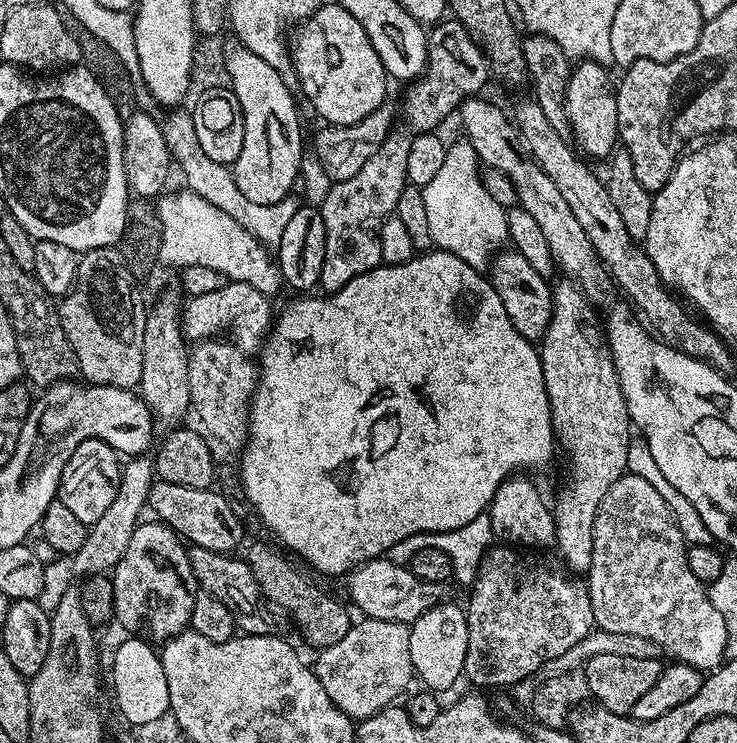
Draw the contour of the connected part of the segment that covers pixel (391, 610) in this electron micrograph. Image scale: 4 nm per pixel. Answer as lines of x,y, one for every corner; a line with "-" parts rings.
385,558
368,560
360,564
346,577
347,599
354,605
361,617
382,622
399,622
411,626
422,614
426,614
436,604
445,599
444,584
431,584
409,572
402,564
395,564

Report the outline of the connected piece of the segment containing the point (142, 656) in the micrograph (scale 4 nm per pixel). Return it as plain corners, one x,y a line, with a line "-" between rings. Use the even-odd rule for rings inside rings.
127,637
119,644
112,658
112,690
116,706
123,718
134,726
158,721
169,711
169,686
159,653
141,637
-
153,648
153,650
152,650

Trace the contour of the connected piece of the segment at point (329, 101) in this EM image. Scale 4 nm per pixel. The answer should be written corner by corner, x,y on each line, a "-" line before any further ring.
334,2
321,3
313,16
299,25
290,40
292,66
296,70
299,91
304,91
312,108
328,126
362,122
366,114
378,110
385,103
389,77
382,66
382,58
370,46
366,30
354,14

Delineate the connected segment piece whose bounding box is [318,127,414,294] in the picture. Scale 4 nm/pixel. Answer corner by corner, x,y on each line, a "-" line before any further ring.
397,127
388,133
387,138
378,146
378,150
354,174
354,178
346,178
333,183
332,189
326,194
326,198
318,205
322,214
322,222
326,226
326,250
324,251
324,261
322,262
322,274
320,275
319,287
325,293
331,294
342,290
346,282
366,274
372,268
381,267
382,246
380,245
380,235
382,226
388,216
393,215
398,206
398,198
402,195
404,185
408,183
406,174
406,154
410,154
410,142
414,135
413,129

